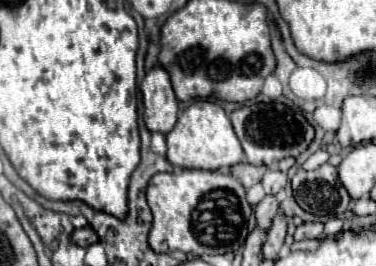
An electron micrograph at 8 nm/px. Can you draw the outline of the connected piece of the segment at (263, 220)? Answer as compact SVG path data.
M274 195L264 197L264 199L256 205L256 209L254 209L254 215L256 215L256 223L258 223L258 227L264 229L264 231L268 231L270 225L272 225L274 215L278 213L278 209L280 209L280 207L278 207L278 201L276 201Z

